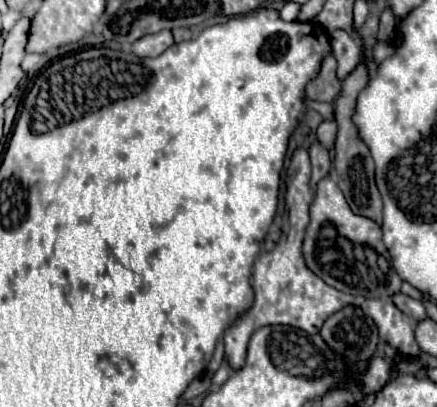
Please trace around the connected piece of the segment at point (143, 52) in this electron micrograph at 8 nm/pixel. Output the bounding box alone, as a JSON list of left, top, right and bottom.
[132,31,174,57]

